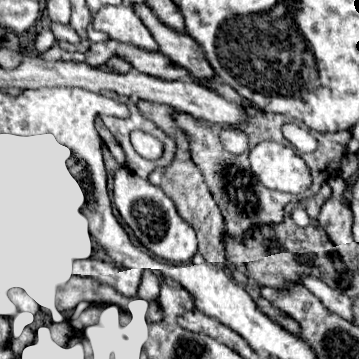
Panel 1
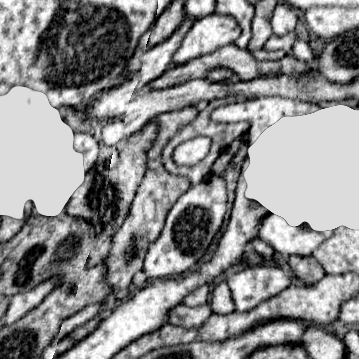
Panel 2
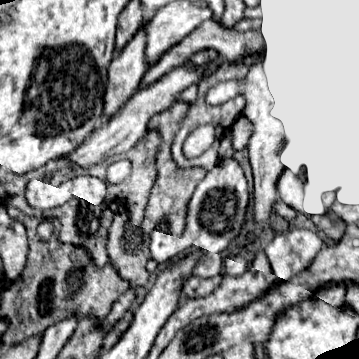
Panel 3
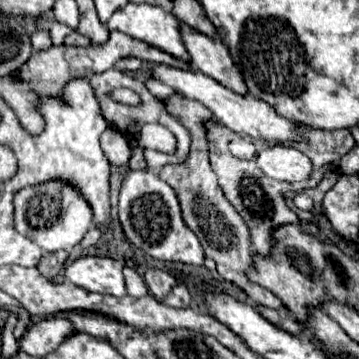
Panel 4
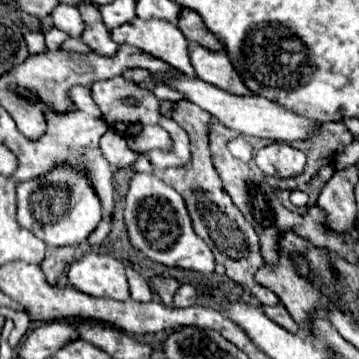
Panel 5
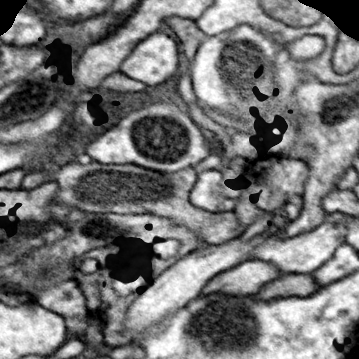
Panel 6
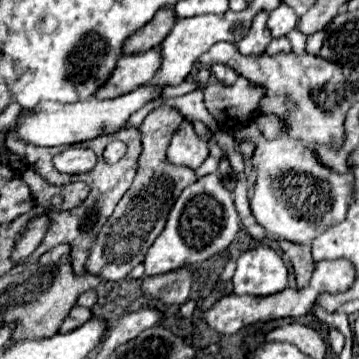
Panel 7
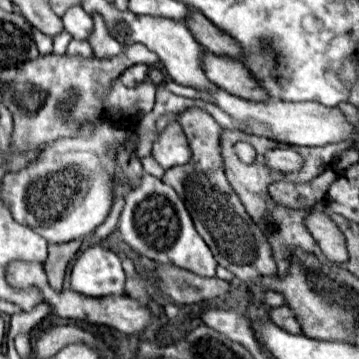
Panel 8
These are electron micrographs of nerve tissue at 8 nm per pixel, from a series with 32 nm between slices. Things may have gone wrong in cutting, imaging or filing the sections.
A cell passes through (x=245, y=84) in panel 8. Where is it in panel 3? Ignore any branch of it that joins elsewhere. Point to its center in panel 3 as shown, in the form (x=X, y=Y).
(x=123, y=76)

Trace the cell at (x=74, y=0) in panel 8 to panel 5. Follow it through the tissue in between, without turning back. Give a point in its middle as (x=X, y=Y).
(x=39, y=4)

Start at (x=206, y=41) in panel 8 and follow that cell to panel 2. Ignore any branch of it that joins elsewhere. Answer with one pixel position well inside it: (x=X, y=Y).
(x=165, y=25)

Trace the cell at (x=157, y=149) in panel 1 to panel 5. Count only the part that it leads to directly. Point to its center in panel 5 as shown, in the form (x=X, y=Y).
(x=153, y=136)

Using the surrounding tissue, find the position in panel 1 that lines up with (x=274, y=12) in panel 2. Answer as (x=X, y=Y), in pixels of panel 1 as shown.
(x=68, y=4)

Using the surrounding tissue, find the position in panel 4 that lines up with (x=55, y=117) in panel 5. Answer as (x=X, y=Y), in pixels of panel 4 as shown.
(x=57, y=115)

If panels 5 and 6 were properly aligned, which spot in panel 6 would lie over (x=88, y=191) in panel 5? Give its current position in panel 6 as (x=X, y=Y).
(x=227, y=101)

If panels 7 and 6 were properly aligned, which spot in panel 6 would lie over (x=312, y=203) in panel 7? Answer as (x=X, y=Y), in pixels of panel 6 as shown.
(x=239, y=58)

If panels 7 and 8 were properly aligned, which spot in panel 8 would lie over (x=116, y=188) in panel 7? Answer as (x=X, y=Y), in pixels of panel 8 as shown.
(x=242, y=188)

